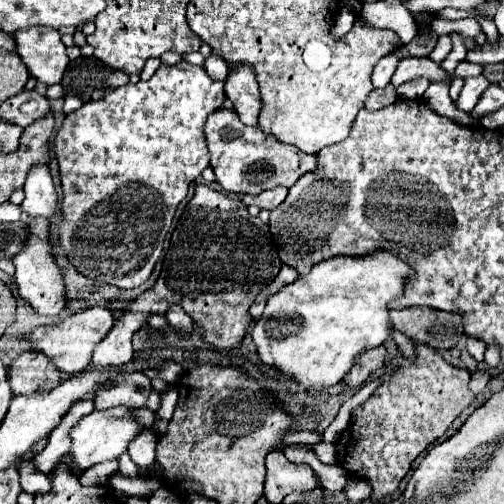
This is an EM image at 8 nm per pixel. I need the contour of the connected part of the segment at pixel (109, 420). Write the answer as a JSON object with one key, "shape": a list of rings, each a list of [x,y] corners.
{"shape":[[[118,406],[118,408],[108,408],[108,410],[94,410],[92,414],[84,416],[72,430],[70,430],[70,438],[72,438],[72,446],[70,446],[70,466],[76,470],[86,470],[98,462],[108,462],[118,458],[126,448],[128,442],[132,438],[136,438],[140,434],[140,426],[138,422],[130,416],[130,408],[126,406]]]}

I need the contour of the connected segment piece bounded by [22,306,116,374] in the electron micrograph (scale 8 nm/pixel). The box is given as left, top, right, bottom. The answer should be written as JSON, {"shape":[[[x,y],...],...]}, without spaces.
{"shape":[[[92,306],[92,308],[86,308],[82,312],[76,312],[64,320],[60,320],[58,324],[52,324],[52,326],[38,326],[34,328],[32,332],[24,334],[22,338],[32,342],[32,350],[34,352],[42,352],[46,354],[46,358],[50,358],[50,362],[60,370],[60,372],[66,372],[66,374],[78,374],[82,370],[86,370],[86,366],[90,364],[92,360],[92,350],[94,346],[106,338],[106,334],[110,332],[110,328],[114,326],[114,316],[110,310],[106,308],[100,308],[100,306]]]}

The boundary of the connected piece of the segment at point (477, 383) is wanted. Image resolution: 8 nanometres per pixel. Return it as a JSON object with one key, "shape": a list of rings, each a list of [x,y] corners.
{"shape":[[[476,370],[472,374],[472,380],[470,380],[470,392],[472,394],[480,394],[486,388],[488,380],[490,380],[490,374],[486,370]]]}

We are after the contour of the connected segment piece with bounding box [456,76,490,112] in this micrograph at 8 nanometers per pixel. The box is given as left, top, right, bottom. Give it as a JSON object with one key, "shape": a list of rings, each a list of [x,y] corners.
{"shape":[[[474,76],[474,78],[466,78],[464,80],[464,88],[460,90],[460,96],[456,100],[456,106],[464,112],[472,112],[472,108],[476,106],[480,94],[490,86],[490,82],[484,76]]]}

